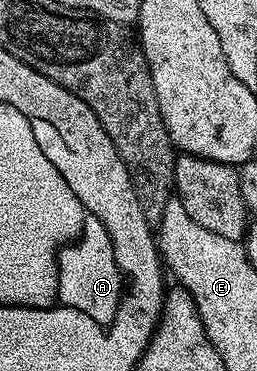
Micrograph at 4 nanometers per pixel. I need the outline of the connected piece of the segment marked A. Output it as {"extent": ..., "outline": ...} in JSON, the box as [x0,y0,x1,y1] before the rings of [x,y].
{"extent":[53,208,131,337],"outline":[[[79,208],[81,210],[81,220],[79,220],[79,228],[77,228],[77,244],[73,248],[69,248],[55,264],[53,264],[53,308],[81,308],[81,316],[88,317],[93,320],[93,324],[105,334],[111,337],[111,330],[115,330],[115,322],[119,322],[119,314],[123,314],[123,302],[127,302],[127,294],[131,294],[131,274],[127,274],[127,270],[123,270],[123,266],[119,266],[119,250],[115,250],[115,238],[111,238],[111,230],[107,230],[107,222],[103,222],[103,218],[99,218],[99,214],[95,214],[95,210],[91,208]]]}

